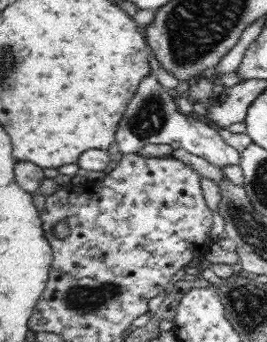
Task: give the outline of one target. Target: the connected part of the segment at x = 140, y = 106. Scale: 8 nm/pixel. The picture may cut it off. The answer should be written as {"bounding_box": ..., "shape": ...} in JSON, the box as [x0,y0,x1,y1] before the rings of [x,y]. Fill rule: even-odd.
{"bounding_box":[116,72,240,169],"shape":[[[151,72],[140,81],[134,97],[130,99],[130,103],[126,107],[126,113],[124,113],[122,121],[118,123],[116,143],[119,151],[123,155],[128,155],[137,153],[148,143],[168,145],[172,141],[178,141],[182,149],[186,149],[192,155],[198,155],[198,157],[206,159],[206,161],[221,169],[225,165],[240,166],[240,151],[226,144],[222,136],[202,120],[194,118],[191,114],[180,112],[175,98],[169,94],[169,89],[163,87],[158,82],[156,75]]]}

